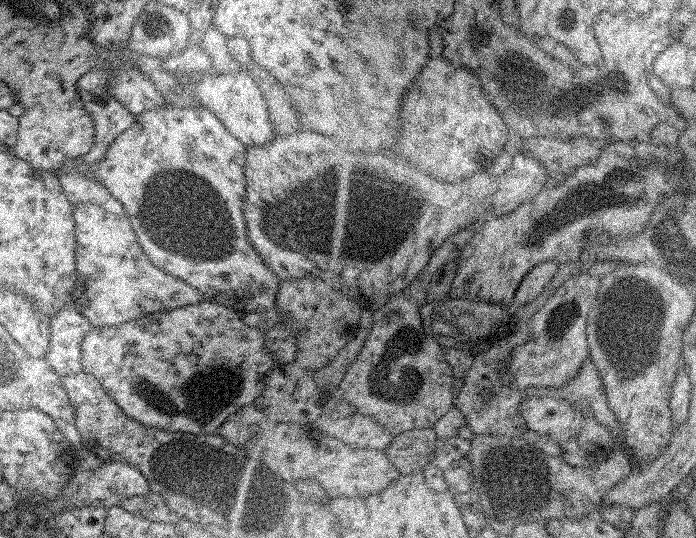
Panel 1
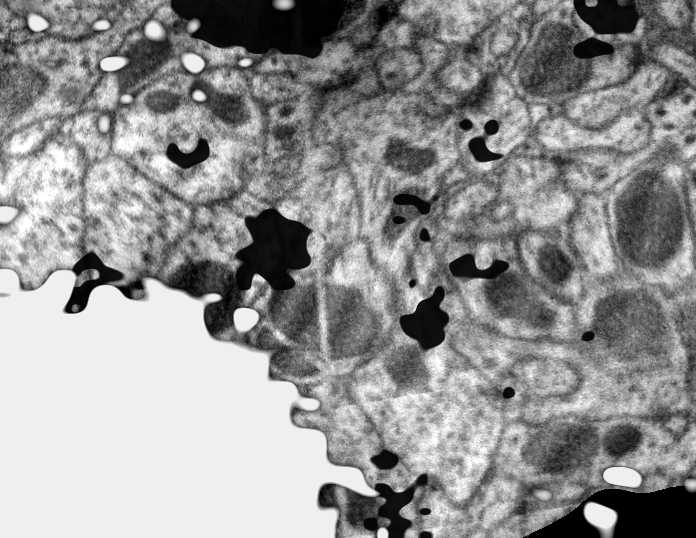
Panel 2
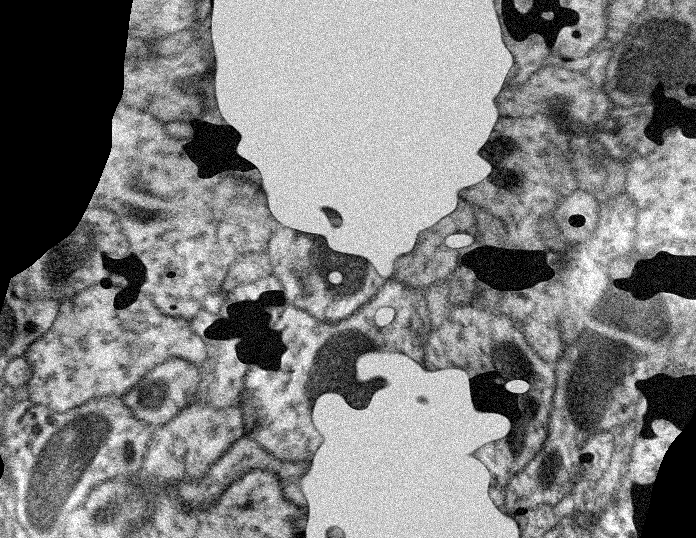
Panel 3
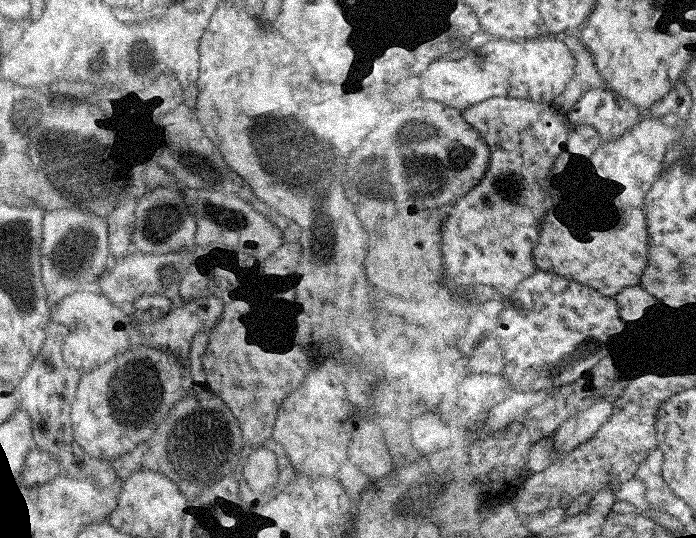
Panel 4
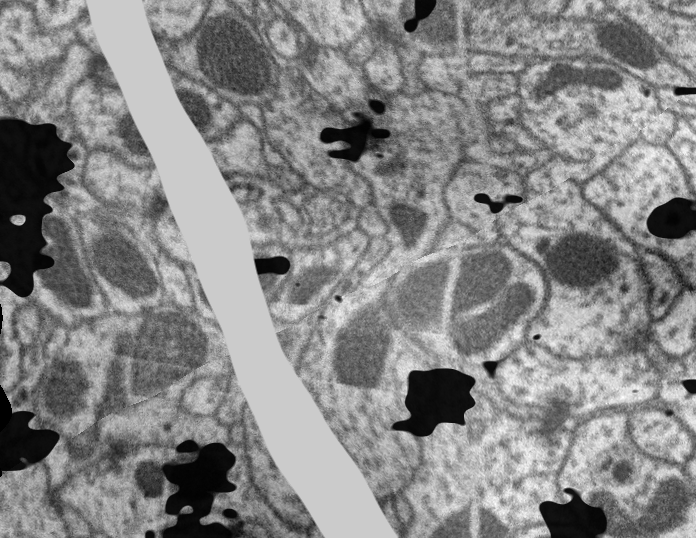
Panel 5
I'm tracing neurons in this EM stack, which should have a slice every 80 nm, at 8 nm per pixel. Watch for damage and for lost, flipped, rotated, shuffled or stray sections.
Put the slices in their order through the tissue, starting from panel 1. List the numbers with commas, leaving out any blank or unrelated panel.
1, 3, 2, 5, 4

